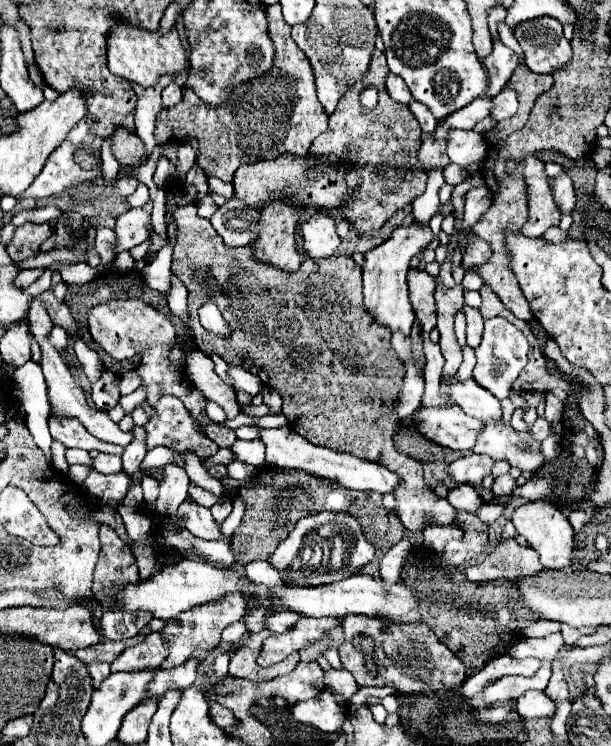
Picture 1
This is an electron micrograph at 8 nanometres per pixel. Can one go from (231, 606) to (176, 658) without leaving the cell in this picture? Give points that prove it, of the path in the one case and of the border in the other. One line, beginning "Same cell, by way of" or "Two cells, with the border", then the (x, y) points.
Same cell, by way of (215, 616)

